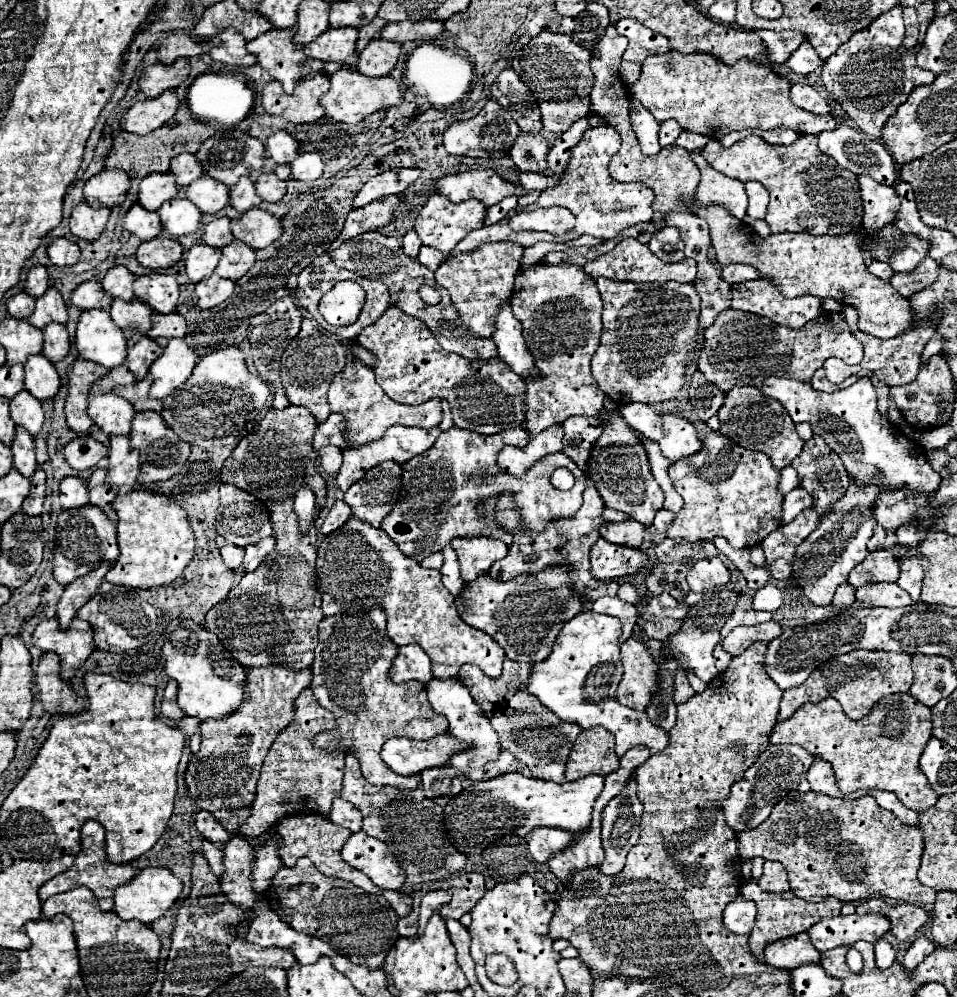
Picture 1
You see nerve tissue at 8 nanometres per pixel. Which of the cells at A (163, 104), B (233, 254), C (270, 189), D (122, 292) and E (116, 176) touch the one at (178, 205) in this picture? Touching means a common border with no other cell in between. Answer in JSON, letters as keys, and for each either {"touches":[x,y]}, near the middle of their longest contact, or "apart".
{"A":"apart","B":"apart","C":"apart","D":"apart","E":"apart"}

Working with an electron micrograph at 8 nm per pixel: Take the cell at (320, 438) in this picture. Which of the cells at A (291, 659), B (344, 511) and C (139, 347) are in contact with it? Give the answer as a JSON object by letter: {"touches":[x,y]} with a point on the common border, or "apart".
{"A":{"touches":[312,439]},"B":"apart","C":"apart"}

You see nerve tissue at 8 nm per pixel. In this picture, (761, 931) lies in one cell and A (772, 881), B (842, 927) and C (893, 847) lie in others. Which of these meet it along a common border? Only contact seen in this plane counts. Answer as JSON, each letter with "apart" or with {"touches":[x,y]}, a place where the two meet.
{"A":{"touches":[769,892]},"B":{"touches":[821,919]},"C":{"touches":[819,901]}}

